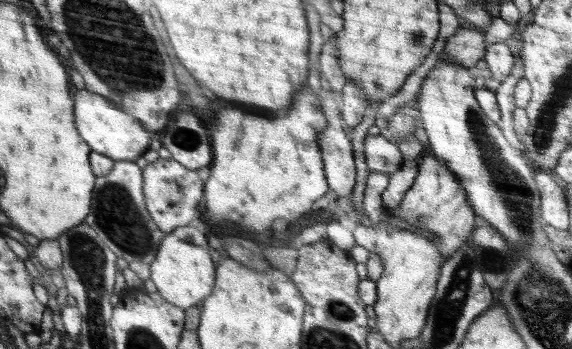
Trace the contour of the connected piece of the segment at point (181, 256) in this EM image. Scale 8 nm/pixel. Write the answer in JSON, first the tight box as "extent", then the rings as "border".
{"extent":[150,224,214,312],"border":[[[198,224],[180,226],[173,232],[164,234],[158,247],[156,258],[150,265],[150,280],[154,282],[157,293],[168,303],[182,308],[185,312],[207,299],[214,286],[214,262],[208,254],[206,234]]]}

